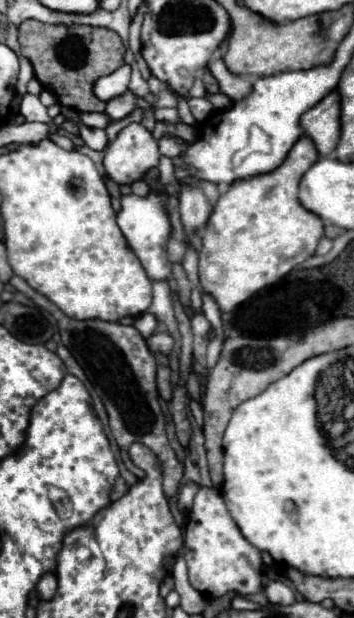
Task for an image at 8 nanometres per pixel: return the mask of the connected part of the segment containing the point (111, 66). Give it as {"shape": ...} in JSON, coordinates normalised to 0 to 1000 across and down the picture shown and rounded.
{"shape":[[[71,32],[54,42],[59,87],[93,104],[99,123],[116,139],[155,152],[172,172],[206,175],[212,181],[291,181],[297,165],[263,152],[274,126],[325,117],[353,94],[353,74],[331,52],[263,42],[178,42],[121,39],[110,32]]]}

